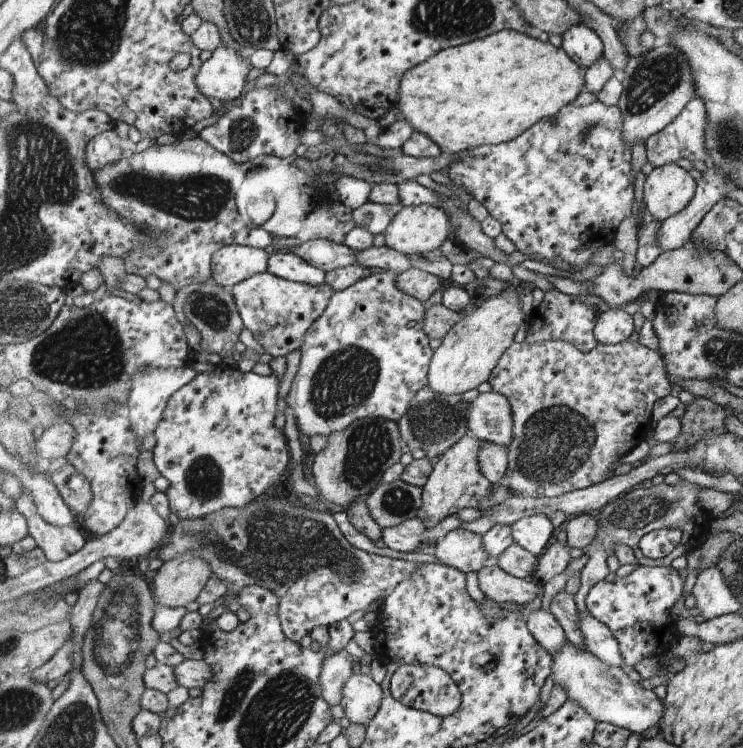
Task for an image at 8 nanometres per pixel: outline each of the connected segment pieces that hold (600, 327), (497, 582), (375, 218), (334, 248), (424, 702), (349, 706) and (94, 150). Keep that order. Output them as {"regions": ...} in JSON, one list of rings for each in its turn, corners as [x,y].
{"regions":[[[[623,307],[611,308],[602,313],[595,327],[595,336],[600,344],[616,345],[631,338],[635,332],[633,315],[627,314]]],[[[497,563],[488,564],[477,575],[480,590],[486,598],[500,605],[521,607],[541,596],[542,585],[537,580],[513,576]]],[[[367,202],[361,208],[354,209],[352,218],[356,223],[355,226],[366,228],[369,232],[375,234],[384,233],[389,224],[393,222],[393,218],[403,210],[405,206],[402,202],[399,204],[383,204]]],[[[321,238],[306,241],[298,247],[291,248],[290,252],[298,254],[307,262],[326,270],[326,272],[359,264],[359,260],[357,260],[357,256],[350,246],[344,243],[337,244],[337,242],[329,239]]],[[[428,664],[402,666],[393,675],[391,688],[395,700],[401,704],[439,716],[455,714],[462,702],[462,691],[450,673]]],[[[355,674],[347,680],[343,688],[344,714],[350,723],[371,724],[371,720],[379,714],[384,699],[382,684],[377,684],[370,675]]],[[[117,130],[99,133],[87,146],[87,162],[94,171],[105,168],[107,164],[119,162],[121,157],[121,138]]]]}

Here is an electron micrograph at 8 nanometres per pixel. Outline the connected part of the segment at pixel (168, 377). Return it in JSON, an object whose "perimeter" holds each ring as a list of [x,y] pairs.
{"perimeter":[[[188,364],[183,368],[145,368],[143,372],[139,372],[139,375],[135,376],[134,388],[131,388],[127,404],[135,432],[139,432],[139,436],[143,436],[143,440],[156,431],[171,396],[191,382],[197,374]]]}

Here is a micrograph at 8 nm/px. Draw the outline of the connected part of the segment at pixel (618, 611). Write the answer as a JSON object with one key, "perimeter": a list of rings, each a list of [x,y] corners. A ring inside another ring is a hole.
{"perimeter":[[[637,565],[627,577],[617,576],[610,582],[598,582],[590,590],[586,600],[588,609],[597,620],[609,626],[628,668],[639,664],[643,658],[662,658],[663,652],[680,639],[679,620],[675,620],[669,610],[681,596],[686,596],[684,584],[685,578],[682,579],[675,568]]]}

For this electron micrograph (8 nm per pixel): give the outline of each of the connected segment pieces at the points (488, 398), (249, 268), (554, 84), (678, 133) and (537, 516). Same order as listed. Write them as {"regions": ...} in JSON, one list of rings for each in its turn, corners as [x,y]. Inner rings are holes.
{"regions":[[[[497,391],[481,393],[467,412],[469,430],[481,440],[509,446],[514,436],[514,414],[510,400]]],[[[227,244],[212,260],[213,280],[224,287],[237,286],[251,276],[267,272],[270,256],[267,249]]],[[[502,30],[461,46],[446,48],[415,66],[403,76],[397,105],[416,131],[431,137],[443,153],[457,155],[483,145],[509,142],[543,119],[555,116],[581,96],[586,87],[584,72],[563,47],[542,42],[525,32]]],[[[695,97],[685,110],[661,132],[651,136],[647,141],[648,162],[654,167],[679,162],[681,158],[689,161],[711,160],[711,152],[707,150],[707,104],[703,98]]],[[[544,510],[534,512],[530,517],[513,523],[513,538],[517,544],[533,552],[538,558],[554,540],[557,529]]]]}

